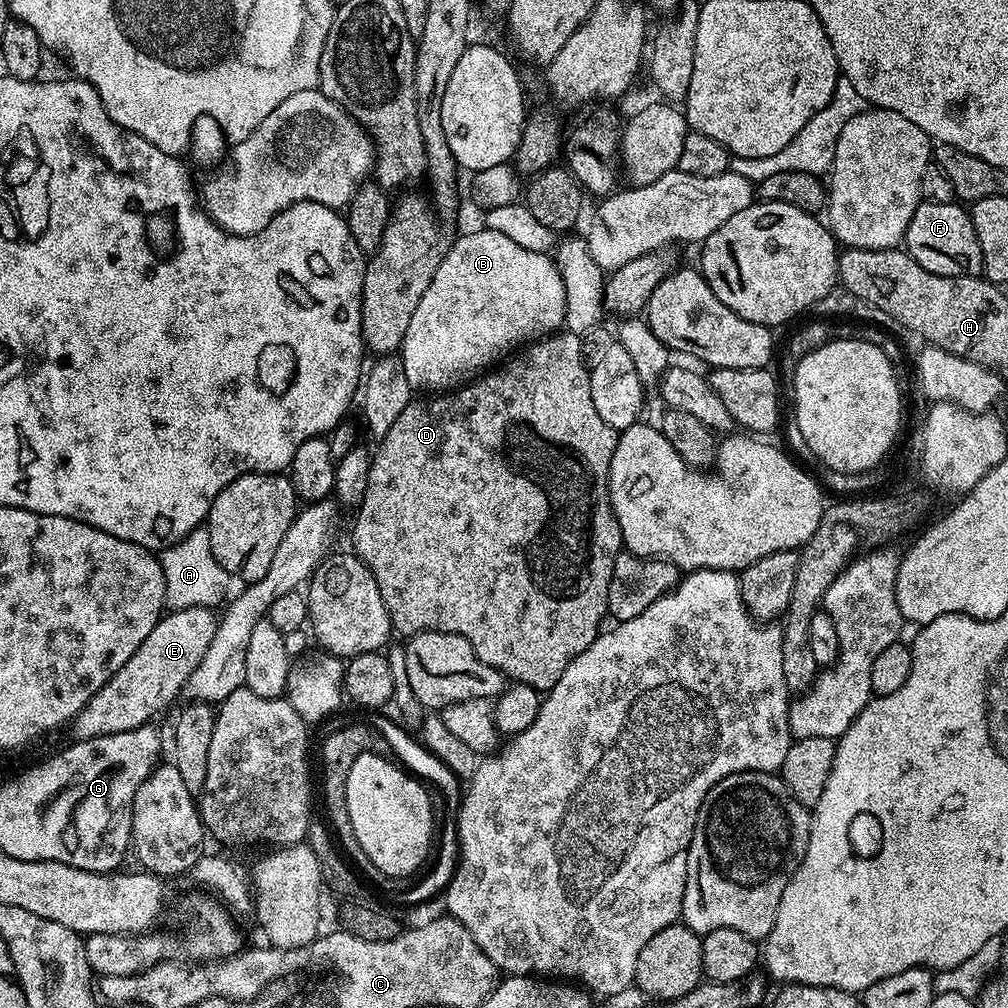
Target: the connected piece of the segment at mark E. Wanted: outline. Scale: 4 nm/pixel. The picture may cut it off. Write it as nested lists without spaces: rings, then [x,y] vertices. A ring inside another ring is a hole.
[[[177,608],[160,617],[159,622],[146,634],[146,642],[134,650],[123,661],[124,664],[112,677],[105,679],[95,689],[96,692],[88,700],[88,705],[77,711],[75,720],[70,725],[70,731],[76,740],[89,740],[115,732],[125,732],[135,728],[143,728],[159,714],[163,708],[168,708],[176,700],[176,695],[185,691],[185,684],[194,672],[195,668],[202,662],[203,655],[210,647],[214,639],[218,616],[211,608]]]

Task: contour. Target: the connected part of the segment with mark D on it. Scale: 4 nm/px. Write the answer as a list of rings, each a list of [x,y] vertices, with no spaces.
[[[557,331],[529,343],[516,354],[521,356],[513,355],[504,362],[509,364],[501,363],[492,370],[497,372],[489,371],[484,374],[489,376],[481,375],[476,378],[481,380],[468,382],[473,384],[465,383],[447,394],[420,398],[424,400],[413,399],[375,449],[366,494],[355,509],[356,525],[352,528],[351,547],[356,557],[368,567],[370,574],[374,574],[374,582],[378,582],[382,602],[386,602],[392,627],[397,633],[449,632],[465,636],[474,654],[478,654],[486,666],[494,666],[494,670],[501,672],[509,681],[534,686],[541,694],[554,687],[572,659],[582,654],[586,646],[590,646],[590,642],[600,635],[600,623],[608,616],[608,591],[614,562],[622,551],[620,527],[608,497],[610,458],[614,458],[618,434],[606,426],[598,410],[594,410],[594,398],[590,398],[590,368],[587,363],[584,365],[580,340],[577,333]]]

